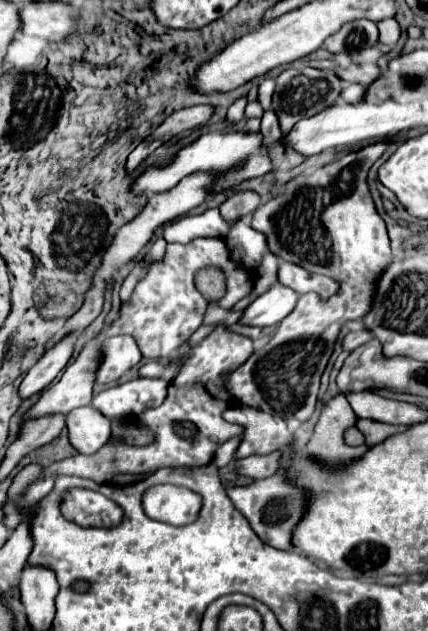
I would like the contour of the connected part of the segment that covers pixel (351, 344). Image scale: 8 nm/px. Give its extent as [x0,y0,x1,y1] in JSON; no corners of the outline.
[344,329,372,351]

